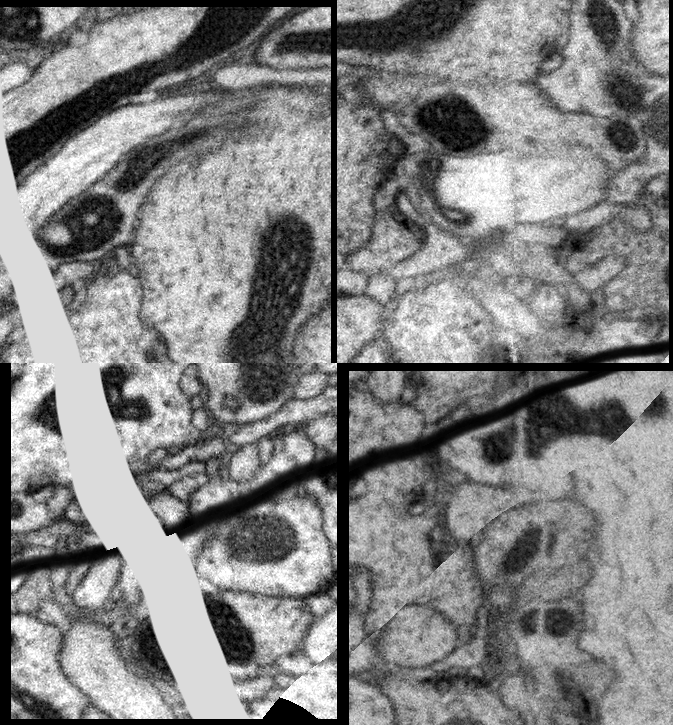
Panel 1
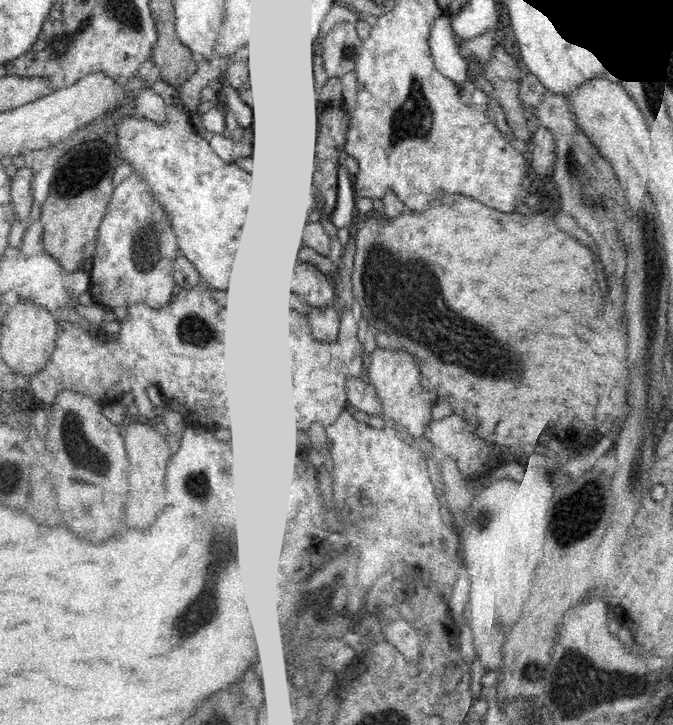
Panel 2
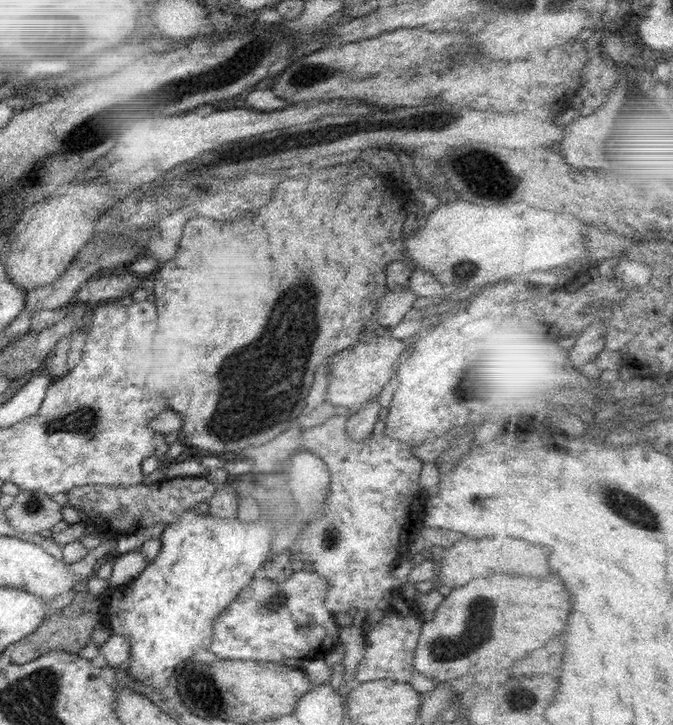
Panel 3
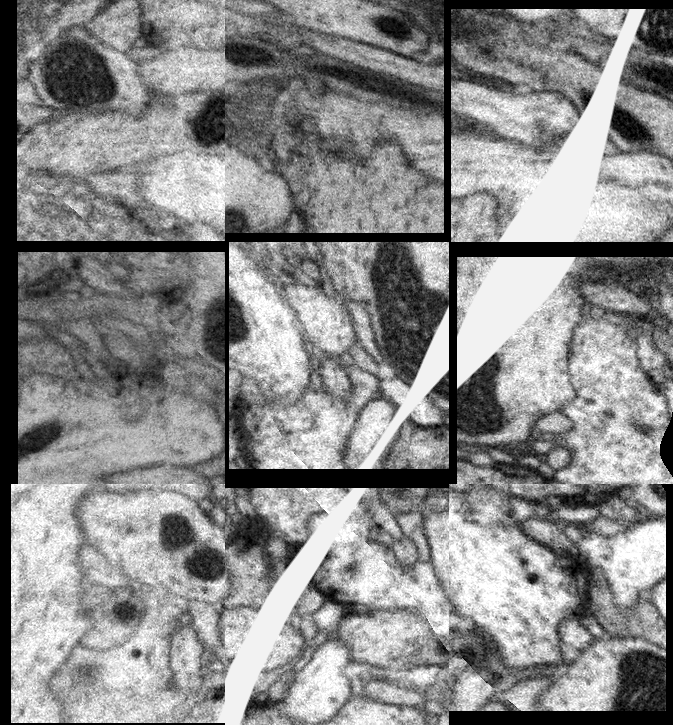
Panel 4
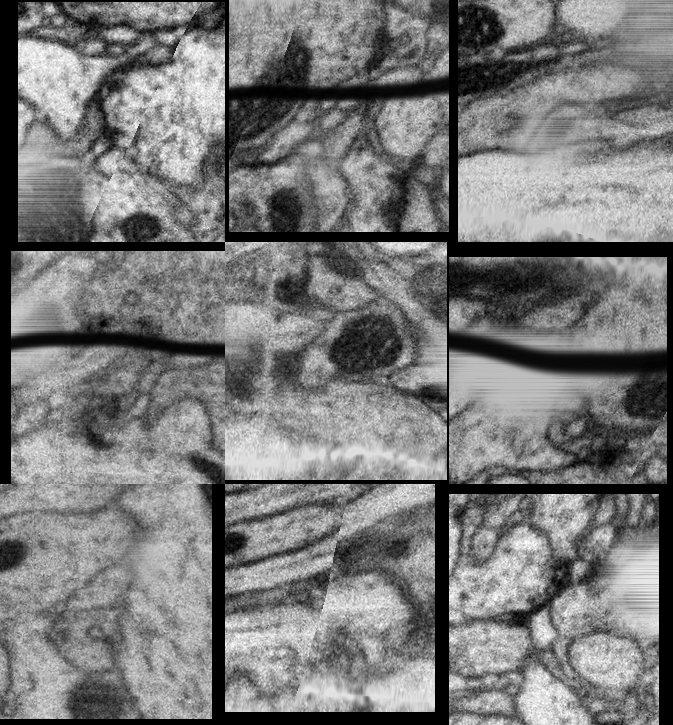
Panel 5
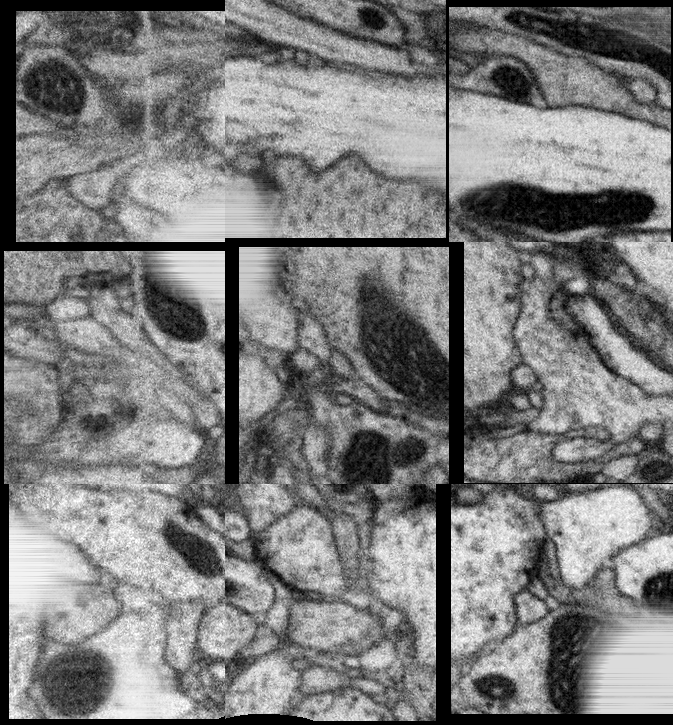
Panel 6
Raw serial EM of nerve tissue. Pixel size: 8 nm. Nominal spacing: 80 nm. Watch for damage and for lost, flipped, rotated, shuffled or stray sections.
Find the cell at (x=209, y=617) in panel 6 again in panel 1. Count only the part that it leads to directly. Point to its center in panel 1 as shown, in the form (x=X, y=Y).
(x=415, y=636)

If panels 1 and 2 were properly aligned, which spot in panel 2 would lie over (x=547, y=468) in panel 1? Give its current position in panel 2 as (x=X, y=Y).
(x=173, y=531)

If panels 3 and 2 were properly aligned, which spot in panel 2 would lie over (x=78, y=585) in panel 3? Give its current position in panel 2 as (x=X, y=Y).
(x=205, y=74)

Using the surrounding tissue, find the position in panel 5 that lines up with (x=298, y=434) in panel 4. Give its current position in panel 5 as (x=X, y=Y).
(x=382, y=178)

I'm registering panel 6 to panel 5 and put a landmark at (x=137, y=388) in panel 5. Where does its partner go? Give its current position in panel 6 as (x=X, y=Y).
(x=67, y=374)

